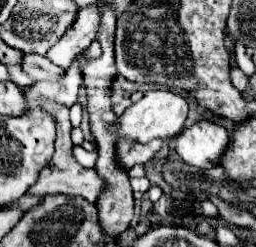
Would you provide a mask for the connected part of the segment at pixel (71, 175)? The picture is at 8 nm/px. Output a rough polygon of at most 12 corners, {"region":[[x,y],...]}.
{"region":[[44,101],[56,119],[56,161],[42,167],[30,197],[96,201],[104,181],[72,155],[68,107]]}

